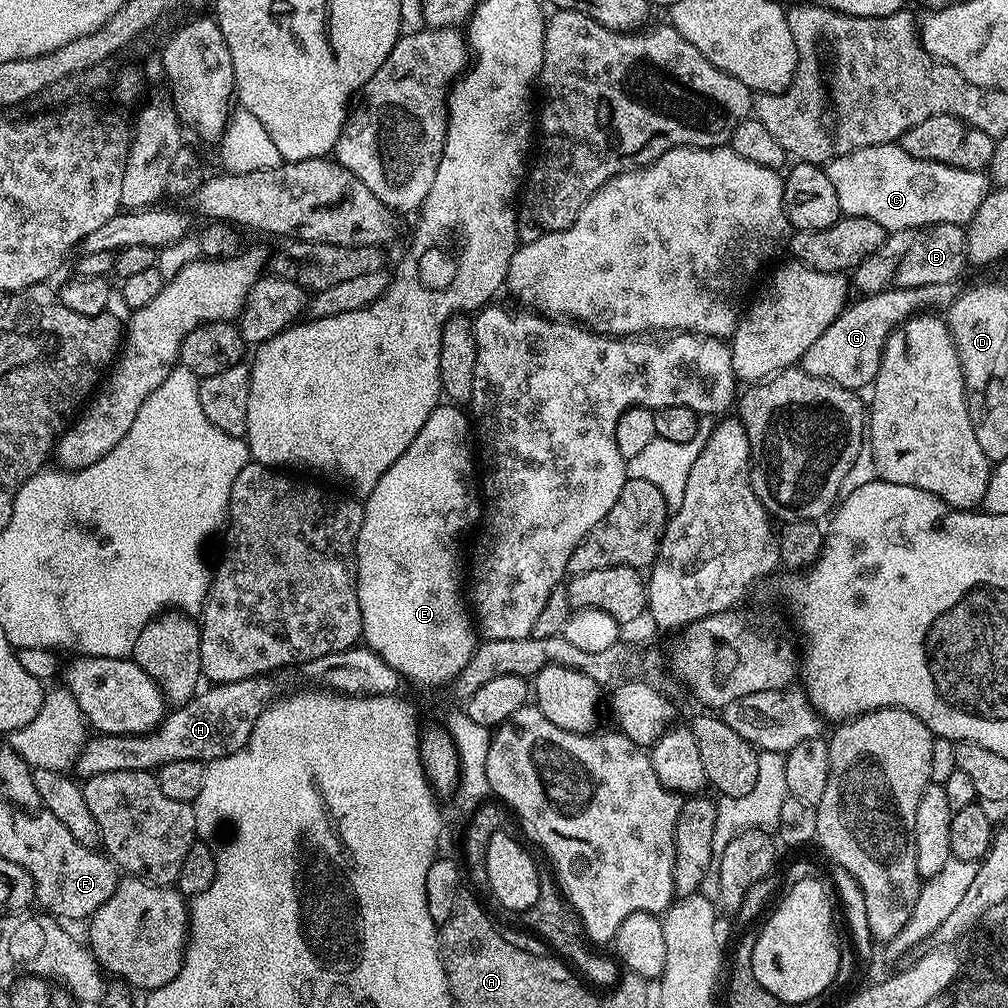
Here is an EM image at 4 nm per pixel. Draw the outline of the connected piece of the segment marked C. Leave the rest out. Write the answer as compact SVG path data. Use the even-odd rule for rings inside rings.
M896 142L866 146L829 160L826 171L834 186L834 194L838 194L838 206L844 216L870 218L888 232L897 232L903 228L920 230L934 224L967 226L990 191L989 177L983 171L971 172L933 160L914 158Z

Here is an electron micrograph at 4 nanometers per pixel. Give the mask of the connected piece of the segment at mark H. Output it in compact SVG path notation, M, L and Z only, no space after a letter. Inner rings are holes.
M263 675L229 684L212 684L209 692L201 691L187 704L169 711L157 728L145 732L143 736L97 735L97 740L92 738L84 744L75 762L75 771L80 771L81 777L87 778L118 770L147 772L160 768L166 762L179 760L211 762L226 758L247 746L256 720L277 695L275 686L268 680L271 679Z

